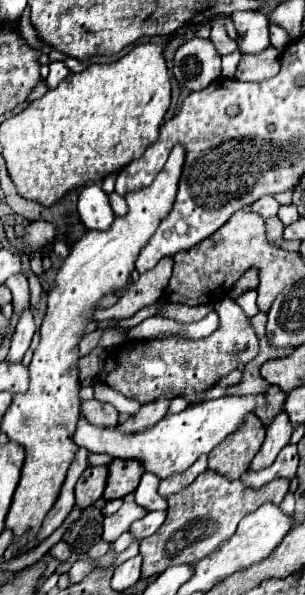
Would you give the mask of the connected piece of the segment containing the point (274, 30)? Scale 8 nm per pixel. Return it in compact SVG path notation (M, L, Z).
M271 25L269 33L271 33L271 45L273 45L277 51L285 49L285 45L289 43L289 33L287 33L285 29L281 29L281 27L275 27L275 25Z

